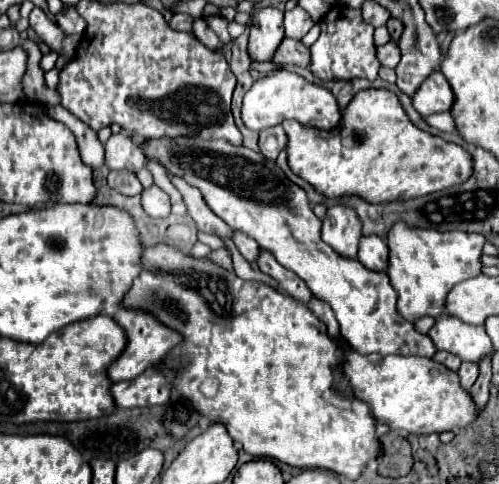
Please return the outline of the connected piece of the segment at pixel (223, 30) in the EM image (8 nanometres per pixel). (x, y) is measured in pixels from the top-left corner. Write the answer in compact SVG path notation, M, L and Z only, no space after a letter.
M208 16L208 18L204 18L204 20L206 20L208 28L214 30L224 44L230 44L230 42L232 42L232 38L230 38L230 34L228 34L228 20L226 20L224 16Z

